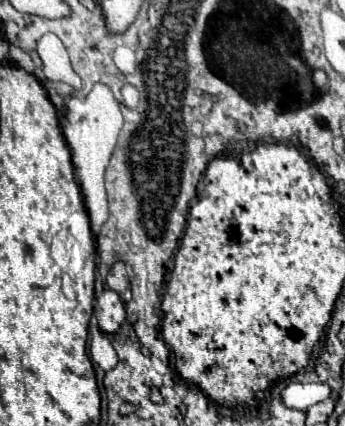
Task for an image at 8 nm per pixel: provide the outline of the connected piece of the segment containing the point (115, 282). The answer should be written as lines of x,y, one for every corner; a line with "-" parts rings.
116,262
106,278
106,286
112,288
114,292
118,292
120,296
124,296
130,288
130,276
128,276
128,268
124,262

